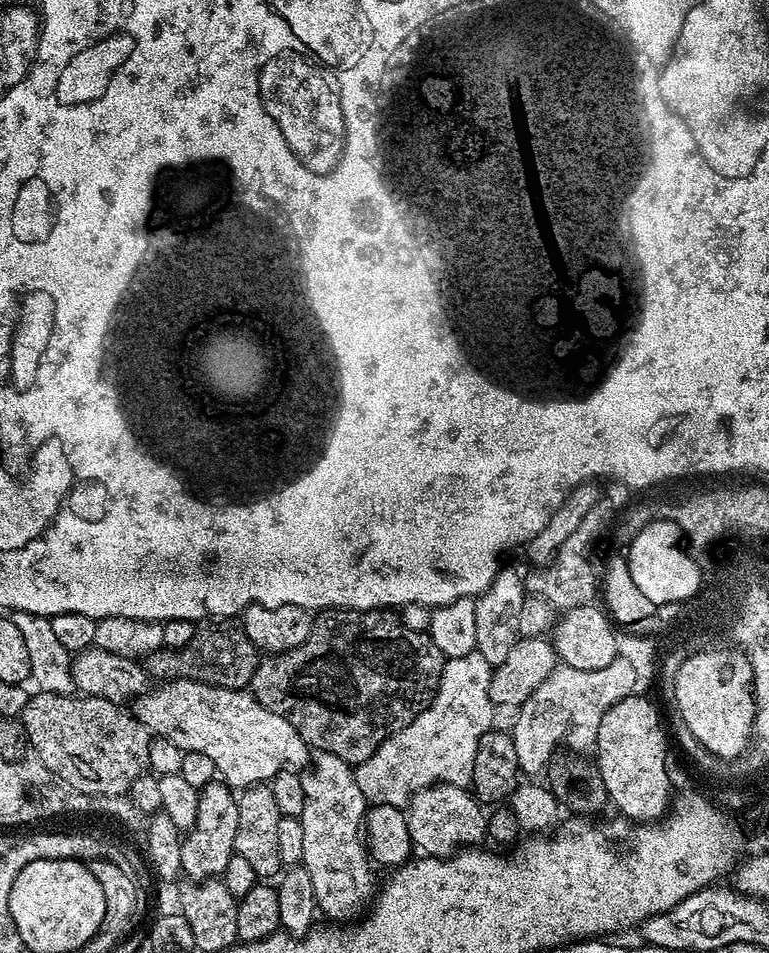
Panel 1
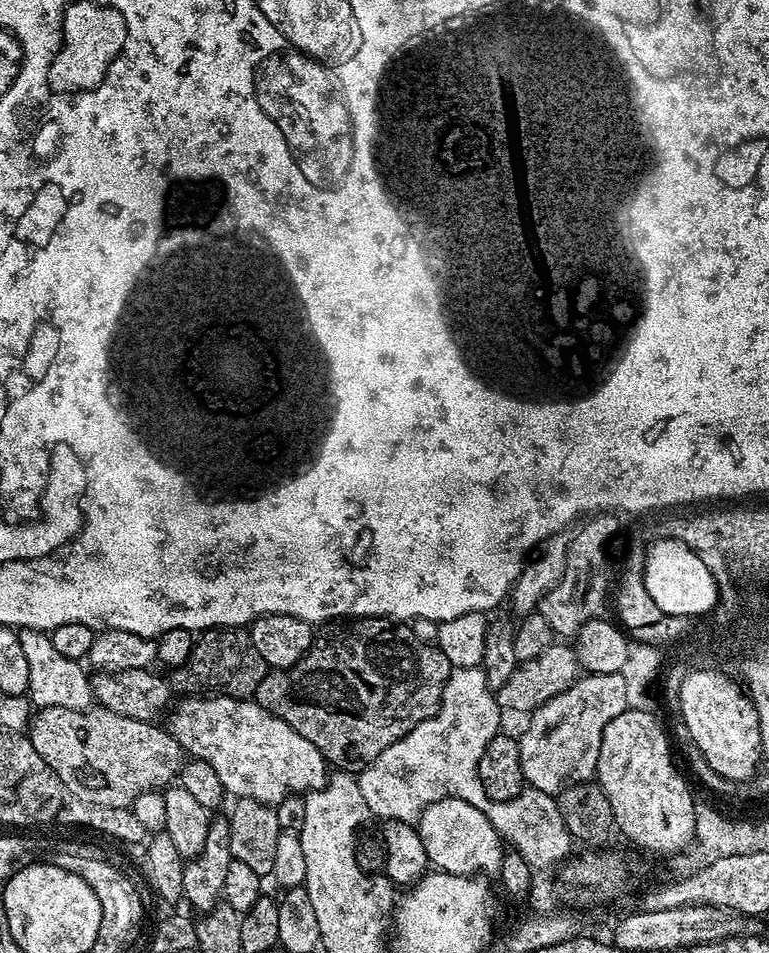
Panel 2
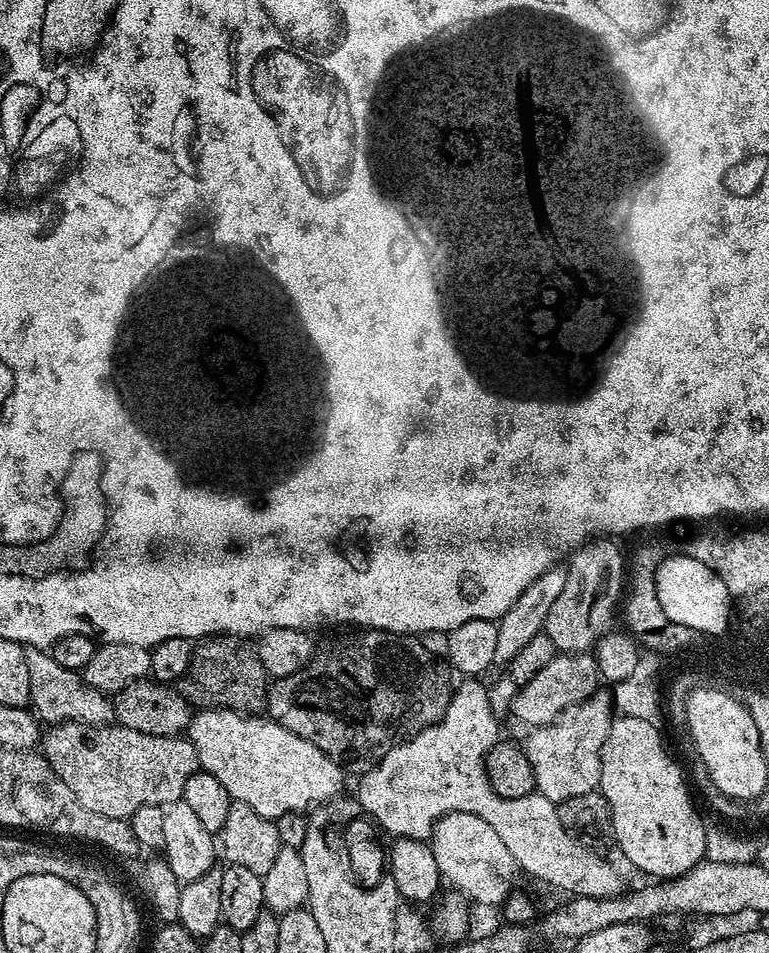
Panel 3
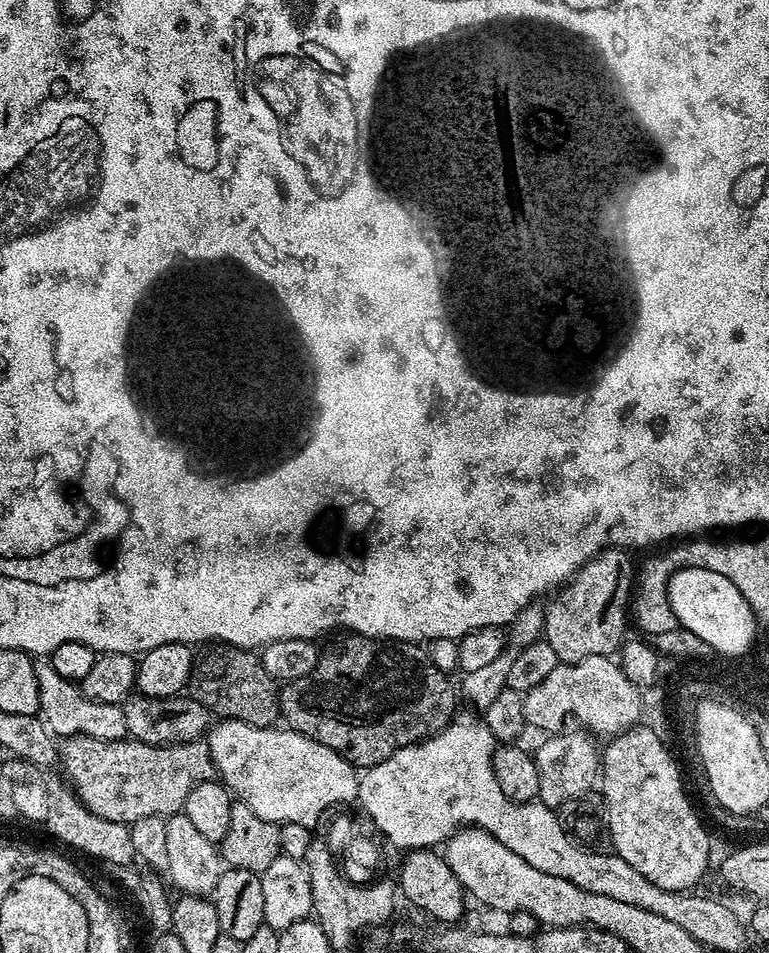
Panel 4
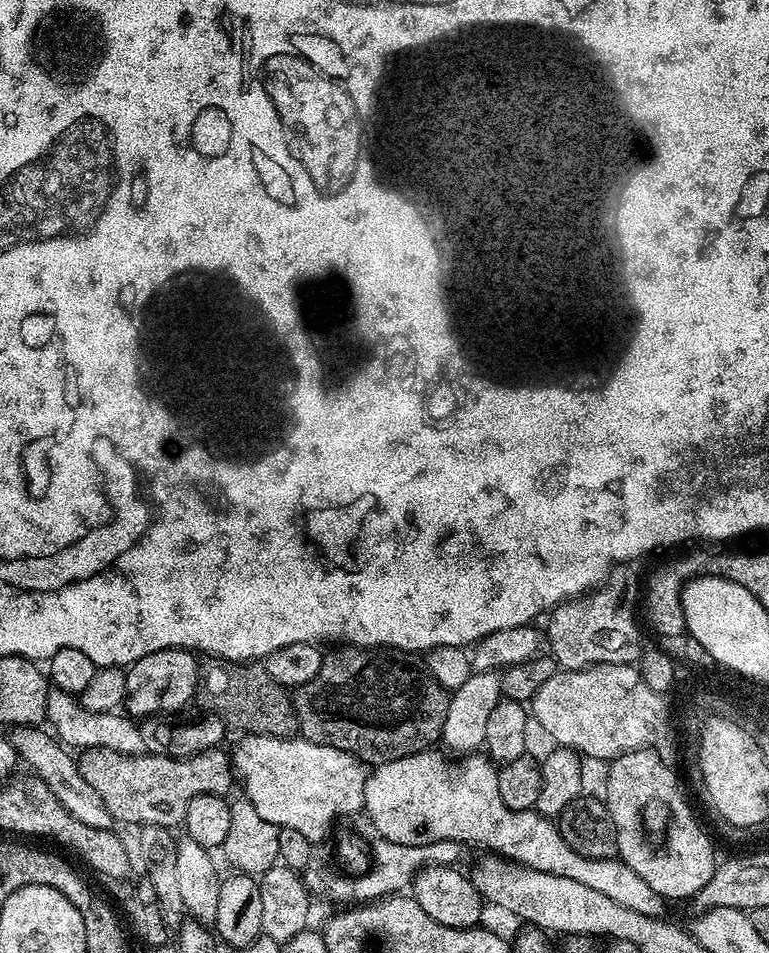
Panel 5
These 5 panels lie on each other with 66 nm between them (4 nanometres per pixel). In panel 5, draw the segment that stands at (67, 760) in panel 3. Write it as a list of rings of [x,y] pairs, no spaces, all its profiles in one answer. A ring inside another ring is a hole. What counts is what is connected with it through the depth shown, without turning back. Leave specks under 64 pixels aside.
[[[223,747],[211,748],[186,758],[159,756],[148,752],[139,756],[123,756],[105,748],[85,748],[78,763],[82,778],[98,790],[98,798],[110,810],[113,821],[124,824],[154,824],[169,830],[183,825],[186,806],[198,794],[227,797],[234,784],[234,769],[229,753]]]

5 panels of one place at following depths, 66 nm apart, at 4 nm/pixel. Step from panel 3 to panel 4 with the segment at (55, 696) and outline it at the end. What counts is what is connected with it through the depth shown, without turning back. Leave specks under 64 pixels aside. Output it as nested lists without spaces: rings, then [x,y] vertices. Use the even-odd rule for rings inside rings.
[[[47,659],[35,661],[38,678],[38,698],[40,699],[39,715],[57,737],[90,736],[103,740],[123,740],[128,736],[128,723],[120,704],[107,704],[88,698],[75,680],[67,680],[54,670]]]

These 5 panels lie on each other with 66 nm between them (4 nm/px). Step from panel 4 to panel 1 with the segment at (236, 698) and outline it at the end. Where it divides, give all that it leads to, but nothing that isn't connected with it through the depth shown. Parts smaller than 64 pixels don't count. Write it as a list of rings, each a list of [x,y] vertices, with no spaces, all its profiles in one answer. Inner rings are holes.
[[[228,618],[199,625],[189,644],[175,648],[165,646],[146,654],[142,663],[149,677],[156,682],[170,680],[197,680],[203,684],[213,684],[219,688],[247,689],[254,678],[254,670],[260,665],[261,653],[246,638],[243,627]]]

